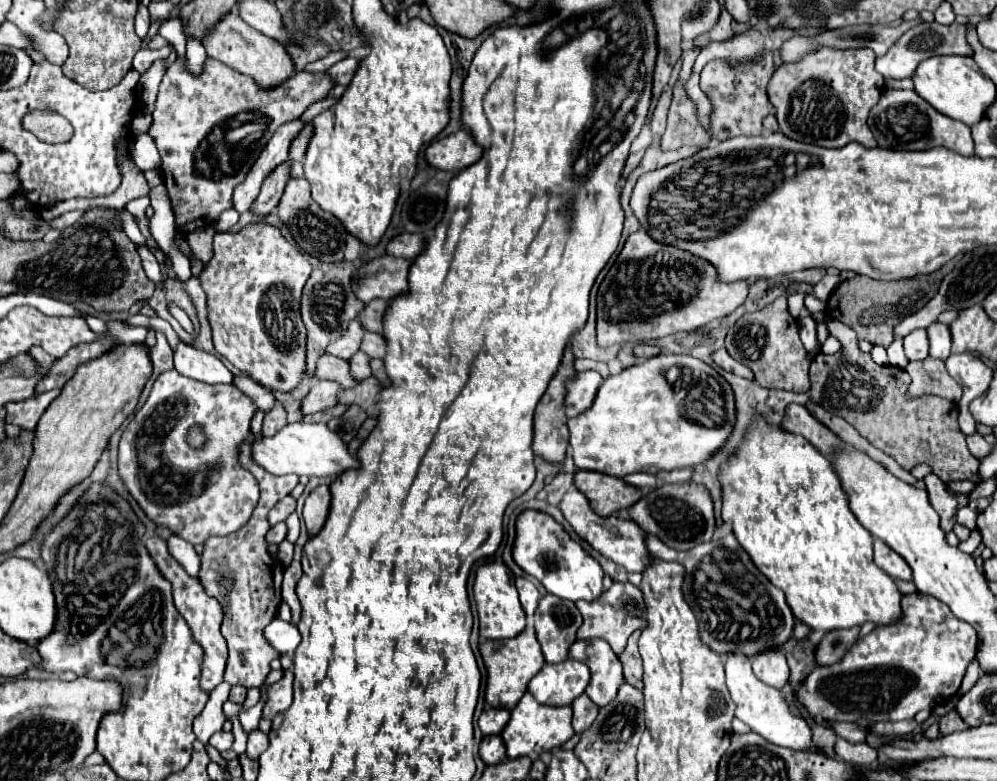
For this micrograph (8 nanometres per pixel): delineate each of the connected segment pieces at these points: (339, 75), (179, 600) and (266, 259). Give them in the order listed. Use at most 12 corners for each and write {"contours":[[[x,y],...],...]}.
{"contours":[[[346,57],[326,73],[338,83],[348,85],[362,59]],[[146,539],[174,605],[204,649],[200,687],[224,681],[228,659],[220,633],[224,609],[168,555],[166,541]],[[268,223],[214,235],[216,351],[270,391],[306,375],[310,261]]]}

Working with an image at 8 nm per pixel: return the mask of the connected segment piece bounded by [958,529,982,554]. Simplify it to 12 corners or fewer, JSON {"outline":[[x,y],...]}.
{"outline":[[977,529],[971,536],[958,544],[958,548],[972,554],[981,544],[981,534]]}

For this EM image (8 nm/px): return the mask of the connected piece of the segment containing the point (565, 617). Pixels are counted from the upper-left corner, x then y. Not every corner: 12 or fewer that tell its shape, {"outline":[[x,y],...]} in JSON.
{"outline":[[540,599],[534,627],[546,663],[568,657],[582,615],[572,601]]}

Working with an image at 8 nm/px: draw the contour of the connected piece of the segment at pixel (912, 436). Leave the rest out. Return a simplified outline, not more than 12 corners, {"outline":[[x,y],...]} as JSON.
{"outline":[[850,327],[816,355],[810,399],[908,471],[980,483],[958,407],[910,399]]}

